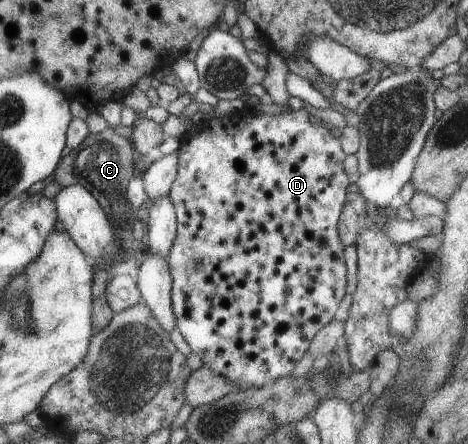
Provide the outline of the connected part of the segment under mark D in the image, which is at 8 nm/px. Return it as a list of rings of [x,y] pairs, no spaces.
[[[225,107],[222,113],[217,117],[209,117],[207,120],[199,122],[197,125],[192,127],[193,131],[188,131],[188,135],[180,140],[179,147],[177,149],[177,164],[176,173],[174,179],[172,180],[172,185],[168,190],[167,196],[172,202],[173,210],[175,213],[176,220],[176,233],[169,249],[166,261],[168,264],[169,274],[171,275],[171,310],[174,314],[176,323],[175,327],[179,331],[180,335],[185,339],[186,343],[189,345],[191,352],[195,353],[203,363],[204,366],[209,367],[214,373],[225,377],[226,380],[233,383],[233,389],[239,390],[240,388],[247,388],[248,386],[263,386],[268,382],[273,382],[277,377],[290,374],[294,367],[294,363],[298,361],[304,353],[307,352],[309,343],[312,341],[316,332],[324,327],[330,320],[335,316],[339,315],[338,303],[342,297],[344,297],[344,285],[346,283],[346,267],[344,266],[344,260],[342,257],[343,245],[340,241],[336,224],[339,218],[339,213],[341,212],[342,204],[344,203],[344,194],[346,193],[346,187],[348,187],[348,177],[344,172],[342,167],[342,161],[344,161],[345,153],[342,151],[341,143],[339,138],[334,138],[327,126],[317,125],[309,120],[310,115],[300,108],[299,110],[287,110],[283,113],[278,113],[276,115],[252,115],[250,107],[245,108],[242,111],[235,111],[232,115],[228,115]]]

